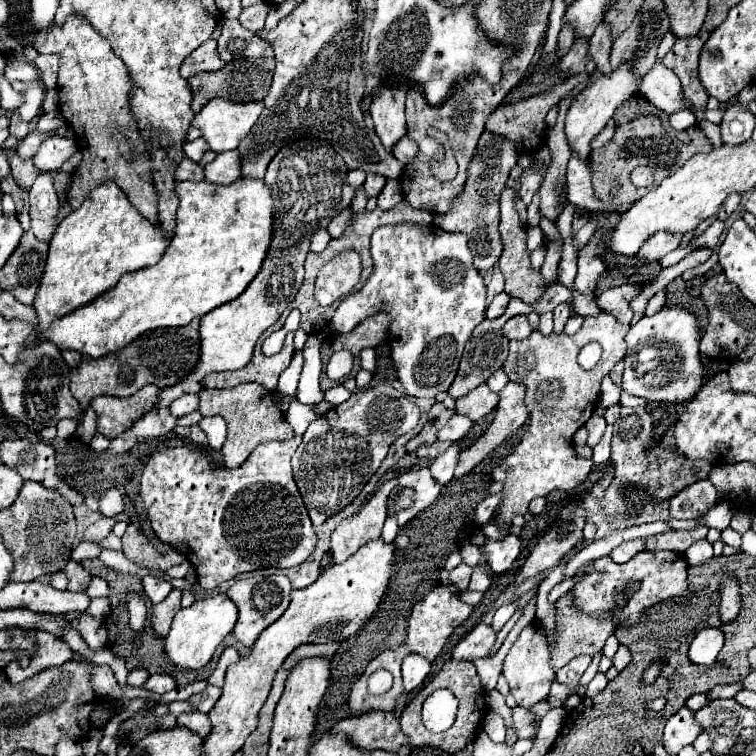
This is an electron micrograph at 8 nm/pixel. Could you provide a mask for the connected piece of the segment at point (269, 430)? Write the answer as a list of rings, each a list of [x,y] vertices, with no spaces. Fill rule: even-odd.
[[[242,383],[232,389],[202,389],[198,397],[200,397],[198,411],[202,415],[220,415],[228,425],[228,437],[222,447],[222,455],[226,467],[230,469],[240,467],[258,443],[274,441],[274,439],[284,441],[294,435],[292,427],[284,419],[284,413],[280,413],[272,397],[272,391],[264,389],[264,385],[260,383]]]

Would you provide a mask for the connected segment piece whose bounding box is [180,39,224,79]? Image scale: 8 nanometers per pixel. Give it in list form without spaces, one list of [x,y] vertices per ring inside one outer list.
[[[208,39],[184,59],[180,73],[182,73],[184,79],[188,79],[188,77],[202,73],[202,71],[218,71],[218,69],[222,69],[222,65],[224,63],[216,53],[216,41]]]

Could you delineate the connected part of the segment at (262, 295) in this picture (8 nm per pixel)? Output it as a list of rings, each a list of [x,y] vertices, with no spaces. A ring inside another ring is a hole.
[[[308,137],[300,139],[294,145],[286,145],[280,149],[266,171],[264,183],[270,187],[272,199],[274,199],[274,225],[272,225],[272,241],[268,255],[264,259],[264,265],[260,267],[258,277],[252,279],[252,285],[236,297],[236,301],[230,301],[220,305],[202,317],[200,323],[200,363],[178,385],[172,385],[160,393],[160,399],[156,407],[140,417],[128,431],[124,431],[120,437],[111,440],[110,449],[118,450],[118,453],[128,451],[140,441],[154,439],[160,435],[166,435],[176,427],[176,417],[168,413],[168,405],[178,399],[184,393],[198,393],[202,389],[200,381],[204,375],[212,371],[234,371],[242,369],[250,359],[254,345],[258,337],[278,321],[282,311],[294,301],[302,279],[304,279],[304,259],[310,249],[312,235],[328,227],[328,223],[350,205],[356,189],[348,185],[346,181],[348,169],[344,165],[344,159],[340,153],[334,151],[334,147],[326,141]]]

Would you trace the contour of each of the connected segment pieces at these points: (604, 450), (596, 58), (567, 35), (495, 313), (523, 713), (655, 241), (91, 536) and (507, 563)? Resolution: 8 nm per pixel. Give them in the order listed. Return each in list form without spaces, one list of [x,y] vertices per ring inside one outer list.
[[[612,425],[606,427],[600,443],[594,447],[594,457],[592,457],[594,465],[604,465],[604,463],[608,463],[608,459],[610,459],[610,437],[612,437]]]
[[[606,23],[596,27],[596,33],[590,39],[590,47],[588,47],[588,57],[596,63],[596,71],[594,75],[610,75],[612,67],[608,61],[610,55],[610,47],[612,47],[612,39],[610,39],[610,27]]]
[[[564,27],[564,29],[560,31],[560,35],[558,35],[558,43],[560,43],[560,45],[558,45],[558,49],[560,49],[560,57],[568,53],[568,49],[572,47],[572,41],[574,41],[574,37],[572,37],[572,29]]]
[[[498,293],[498,295],[492,299],[492,303],[488,305],[488,309],[486,309],[486,317],[488,317],[488,319],[496,319],[496,317],[500,317],[500,315],[506,311],[508,301],[510,301],[510,295],[508,295],[508,293]]]
[[[514,707],[512,709],[512,729],[520,739],[534,739],[536,737],[536,727],[532,725],[534,717],[528,709],[524,707]]]
[[[656,233],[652,239],[648,239],[642,247],[640,247],[640,253],[636,255],[640,261],[646,261],[646,263],[654,263],[658,259],[662,259],[664,255],[668,255],[670,251],[674,251],[680,243],[682,235],[668,235],[668,233]]]
[[[102,517],[100,521],[96,521],[94,525],[90,525],[86,531],[84,531],[84,539],[82,541],[88,541],[88,543],[100,543],[114,527],[116,519],[114,517]]]
[[[512,533],[500,541],[486,539],[486,555],[494,573],[506,573],[520,555],[520,539]]]

